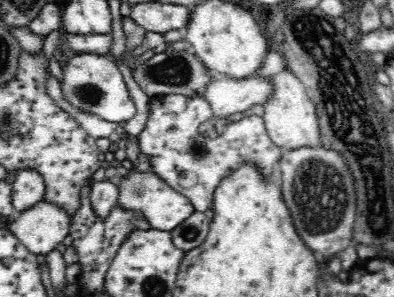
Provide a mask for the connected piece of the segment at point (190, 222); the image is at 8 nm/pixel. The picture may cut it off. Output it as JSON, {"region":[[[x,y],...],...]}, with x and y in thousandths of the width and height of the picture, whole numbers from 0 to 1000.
{"region":[[[490,710],[485,731],[475,731],[454,751],[454,761],[431,778],[444,832],[462,842],[485,842],[510,825],[525,798],[536,737],[510,710]]]}

